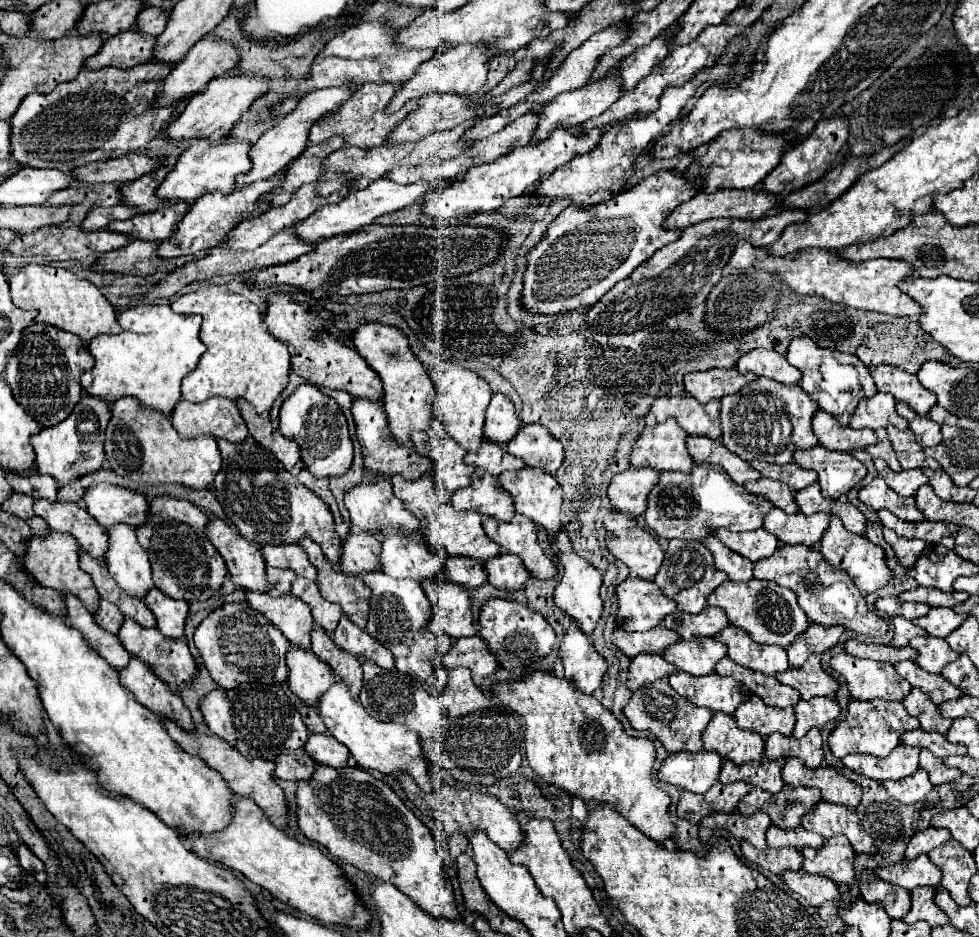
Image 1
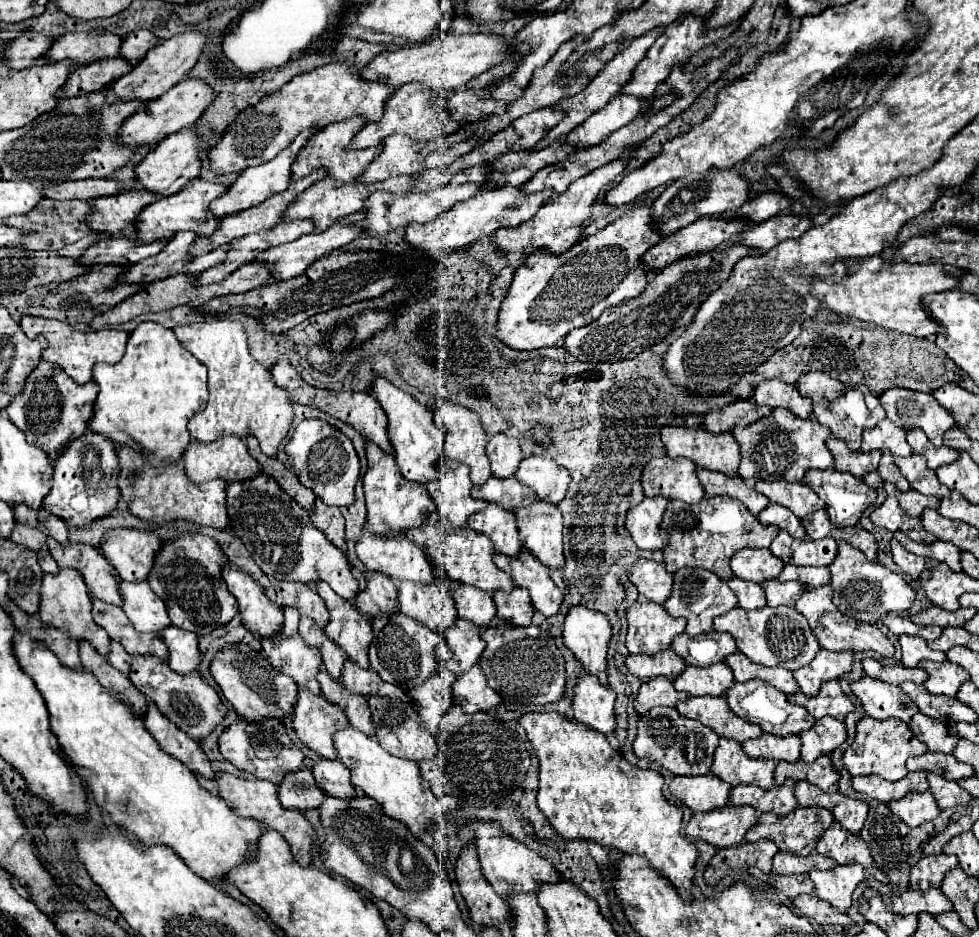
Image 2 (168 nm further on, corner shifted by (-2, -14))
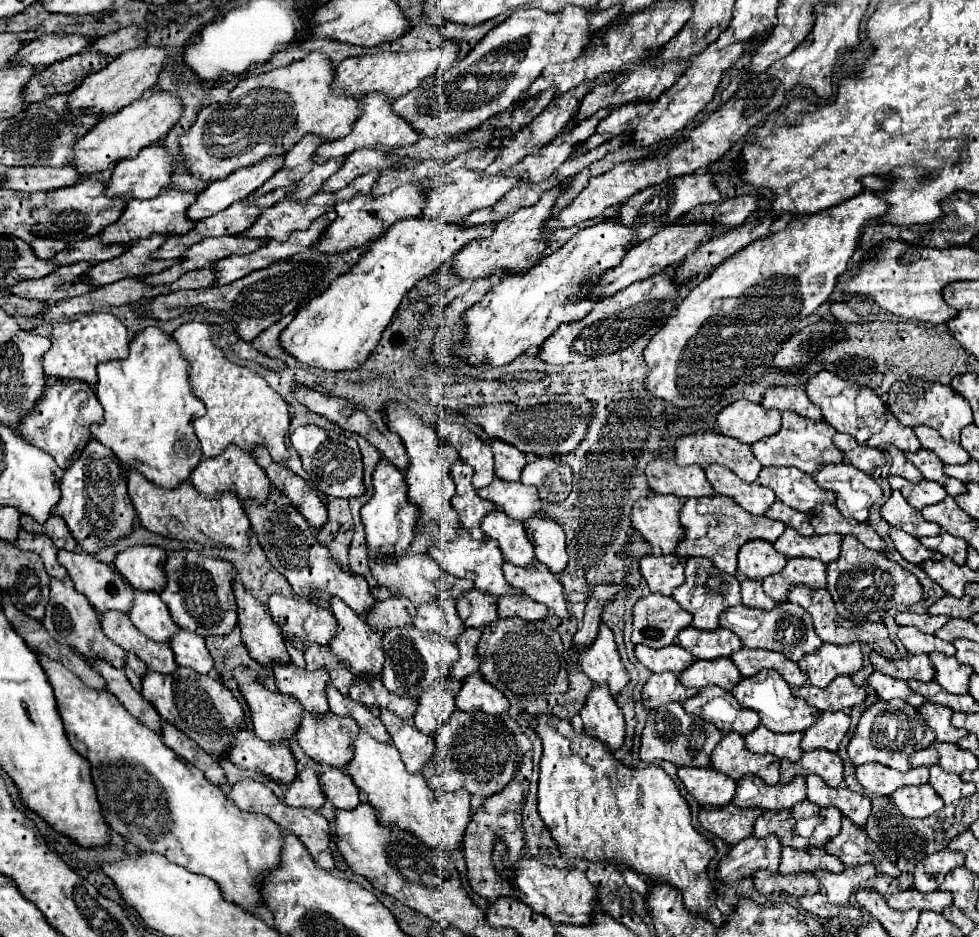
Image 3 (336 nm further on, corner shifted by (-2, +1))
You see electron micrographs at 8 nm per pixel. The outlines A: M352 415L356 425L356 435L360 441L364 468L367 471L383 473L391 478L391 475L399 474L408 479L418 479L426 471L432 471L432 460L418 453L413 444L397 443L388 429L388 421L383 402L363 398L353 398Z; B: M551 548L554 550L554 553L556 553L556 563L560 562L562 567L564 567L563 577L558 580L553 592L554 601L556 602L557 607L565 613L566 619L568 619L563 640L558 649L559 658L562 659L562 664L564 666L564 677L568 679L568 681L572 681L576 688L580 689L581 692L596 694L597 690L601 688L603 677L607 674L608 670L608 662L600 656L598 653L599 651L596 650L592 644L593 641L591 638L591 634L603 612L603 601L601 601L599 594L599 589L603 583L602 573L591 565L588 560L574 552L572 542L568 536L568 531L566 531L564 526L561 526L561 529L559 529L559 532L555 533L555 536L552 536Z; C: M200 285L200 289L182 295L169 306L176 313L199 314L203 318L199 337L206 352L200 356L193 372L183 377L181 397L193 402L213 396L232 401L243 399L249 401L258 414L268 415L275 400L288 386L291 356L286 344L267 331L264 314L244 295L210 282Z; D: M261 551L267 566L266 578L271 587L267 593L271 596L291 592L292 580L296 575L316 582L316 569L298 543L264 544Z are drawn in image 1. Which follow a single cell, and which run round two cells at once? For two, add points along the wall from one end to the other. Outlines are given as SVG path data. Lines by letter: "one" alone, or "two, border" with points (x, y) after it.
A: one
B: two, border (568, 619), (574, 619), (579, 624), (579, 628), (586, 635), (590, 636)
C: one
D: two, border (267, 566), (289, 568), (295, 575)

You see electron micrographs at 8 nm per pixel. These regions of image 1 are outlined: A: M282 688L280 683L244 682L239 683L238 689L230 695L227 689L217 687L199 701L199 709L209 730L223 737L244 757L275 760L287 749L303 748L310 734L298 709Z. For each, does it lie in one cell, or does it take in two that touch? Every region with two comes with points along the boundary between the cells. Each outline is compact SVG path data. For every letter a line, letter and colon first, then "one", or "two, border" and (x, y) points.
A: one

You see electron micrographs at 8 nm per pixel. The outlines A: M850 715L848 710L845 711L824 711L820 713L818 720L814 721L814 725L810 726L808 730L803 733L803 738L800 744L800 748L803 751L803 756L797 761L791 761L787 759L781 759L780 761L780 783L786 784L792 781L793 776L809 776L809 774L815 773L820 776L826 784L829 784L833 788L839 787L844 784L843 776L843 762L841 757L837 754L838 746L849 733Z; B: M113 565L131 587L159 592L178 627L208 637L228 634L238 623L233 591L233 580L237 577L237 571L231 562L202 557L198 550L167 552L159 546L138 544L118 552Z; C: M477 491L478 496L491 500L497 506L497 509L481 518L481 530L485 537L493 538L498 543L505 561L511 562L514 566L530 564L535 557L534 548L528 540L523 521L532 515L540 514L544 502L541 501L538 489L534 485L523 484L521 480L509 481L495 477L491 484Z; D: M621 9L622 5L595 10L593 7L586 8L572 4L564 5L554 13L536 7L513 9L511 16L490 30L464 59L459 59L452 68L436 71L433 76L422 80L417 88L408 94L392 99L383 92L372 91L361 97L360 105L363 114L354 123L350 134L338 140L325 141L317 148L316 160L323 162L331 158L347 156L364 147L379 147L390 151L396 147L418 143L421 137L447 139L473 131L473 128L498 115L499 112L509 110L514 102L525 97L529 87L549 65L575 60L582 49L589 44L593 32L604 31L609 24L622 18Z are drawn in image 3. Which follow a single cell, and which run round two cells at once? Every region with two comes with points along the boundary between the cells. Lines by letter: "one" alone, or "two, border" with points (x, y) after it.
A: two, border (836, 752), (821, 747), (803, 753)
B: two, border (168, 552), (162, 564), (163, 584), (159, 591)
C: two, border (497, 509), (500, 508), (512, 518), (522, 521)
D: two, border (395, 99), (392, 107), (398, 113), (404, 115), (421, 136)

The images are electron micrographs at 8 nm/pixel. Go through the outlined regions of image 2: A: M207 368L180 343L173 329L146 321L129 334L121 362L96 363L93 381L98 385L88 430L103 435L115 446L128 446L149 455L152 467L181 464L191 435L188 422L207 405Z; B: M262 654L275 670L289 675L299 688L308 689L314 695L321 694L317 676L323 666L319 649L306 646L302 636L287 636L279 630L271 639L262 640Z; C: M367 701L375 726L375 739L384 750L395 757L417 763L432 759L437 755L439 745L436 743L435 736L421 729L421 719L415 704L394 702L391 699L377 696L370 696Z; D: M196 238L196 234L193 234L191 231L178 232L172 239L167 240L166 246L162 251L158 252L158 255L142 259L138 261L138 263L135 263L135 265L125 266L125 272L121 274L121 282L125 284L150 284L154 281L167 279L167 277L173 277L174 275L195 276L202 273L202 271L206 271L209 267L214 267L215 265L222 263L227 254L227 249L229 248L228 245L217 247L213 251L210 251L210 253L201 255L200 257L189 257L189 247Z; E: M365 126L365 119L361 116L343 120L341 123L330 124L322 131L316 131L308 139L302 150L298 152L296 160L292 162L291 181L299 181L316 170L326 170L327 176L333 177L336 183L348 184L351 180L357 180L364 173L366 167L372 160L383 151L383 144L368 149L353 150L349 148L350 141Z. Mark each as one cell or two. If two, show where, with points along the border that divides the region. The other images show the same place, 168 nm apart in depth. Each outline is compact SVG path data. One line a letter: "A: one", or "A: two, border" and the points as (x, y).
A: one
B: one
C: one
D: one
E: one

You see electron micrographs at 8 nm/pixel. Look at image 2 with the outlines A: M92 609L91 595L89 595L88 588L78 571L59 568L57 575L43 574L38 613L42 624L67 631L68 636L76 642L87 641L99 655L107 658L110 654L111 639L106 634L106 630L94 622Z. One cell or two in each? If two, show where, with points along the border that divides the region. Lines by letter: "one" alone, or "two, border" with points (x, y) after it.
A: one

